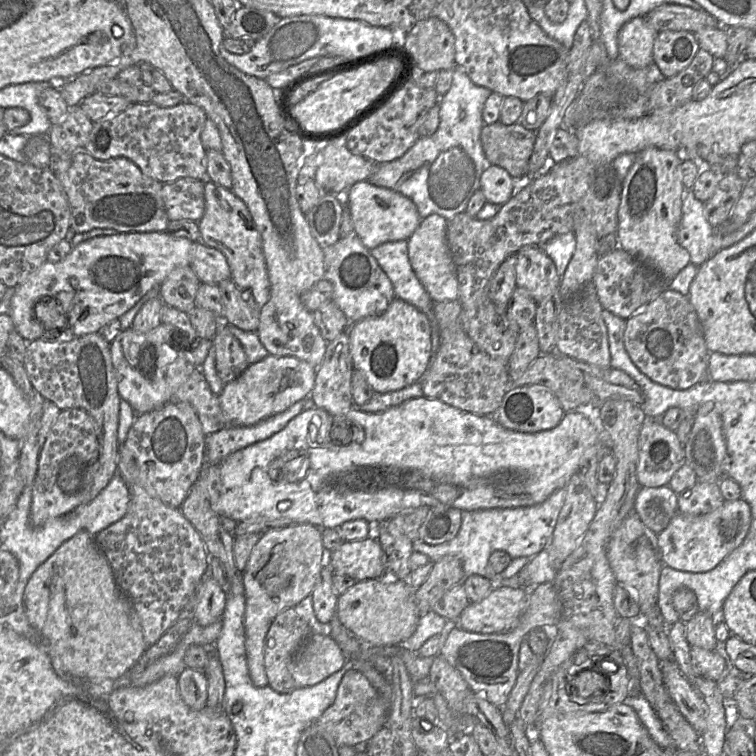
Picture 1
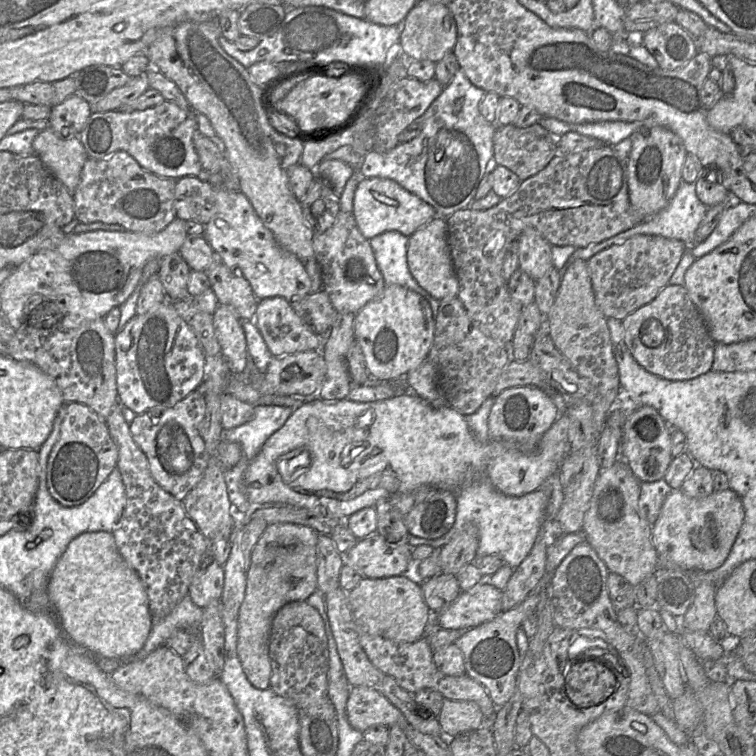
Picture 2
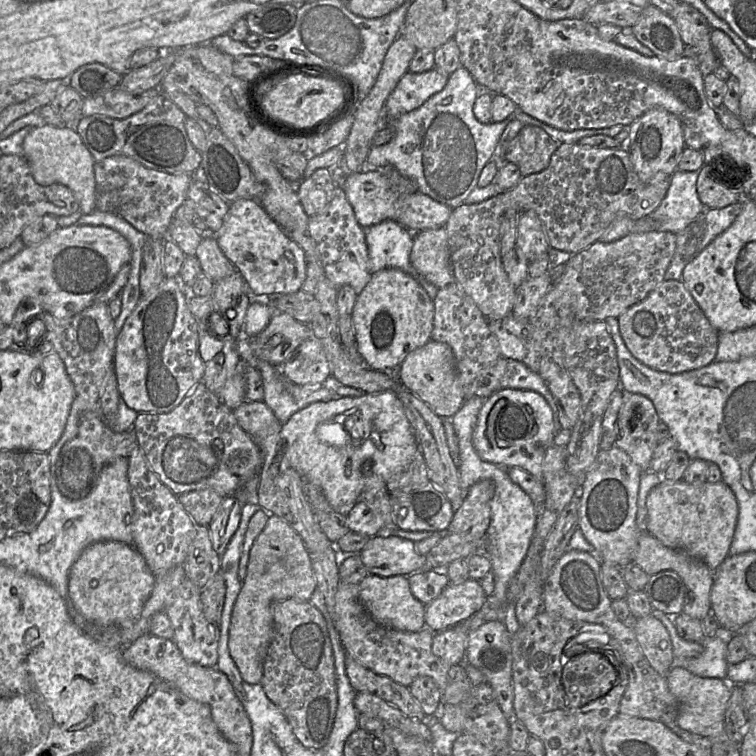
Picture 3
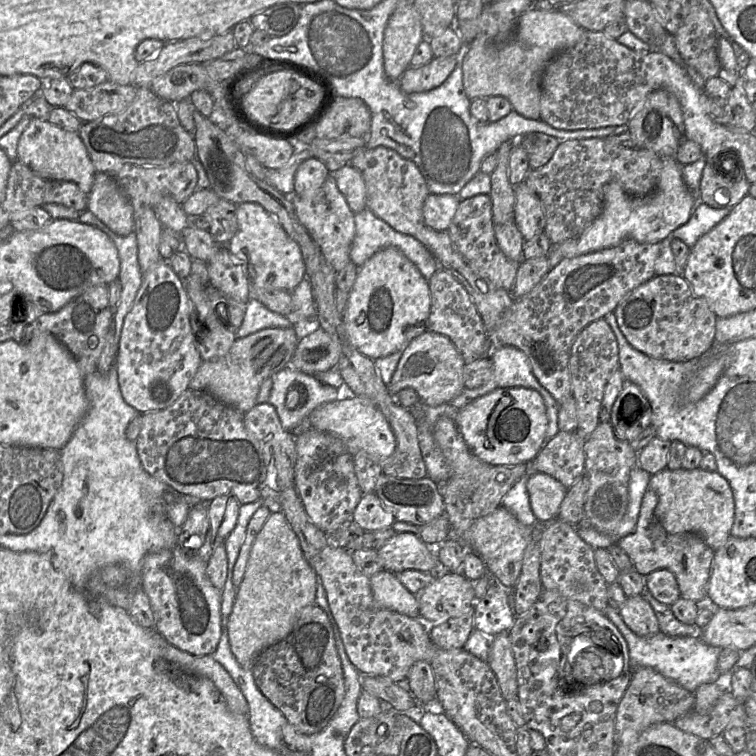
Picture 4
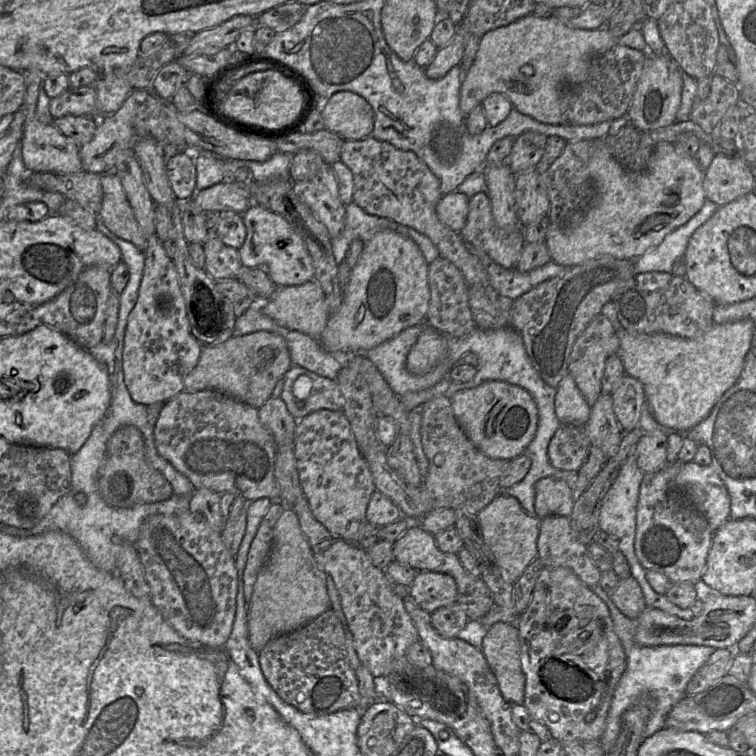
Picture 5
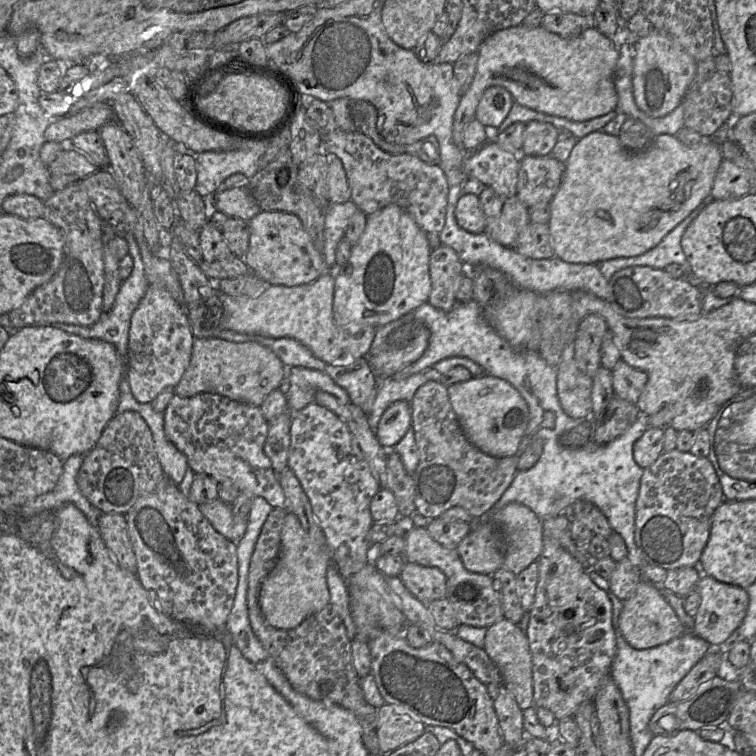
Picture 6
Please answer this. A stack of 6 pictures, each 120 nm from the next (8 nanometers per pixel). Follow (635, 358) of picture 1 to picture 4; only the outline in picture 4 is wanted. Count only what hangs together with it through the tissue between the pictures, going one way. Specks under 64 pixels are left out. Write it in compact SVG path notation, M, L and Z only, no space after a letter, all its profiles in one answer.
M680 274L656 275L628 292L614 310L628 343L651 358L685 362L701 357L715 342L717 316Z

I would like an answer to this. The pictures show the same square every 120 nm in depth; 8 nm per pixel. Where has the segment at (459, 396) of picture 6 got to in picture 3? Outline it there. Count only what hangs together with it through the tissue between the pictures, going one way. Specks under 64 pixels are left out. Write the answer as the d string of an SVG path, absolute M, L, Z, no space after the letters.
M503 388L485 399L472 444L483 460L504 468L521 467L543 483L542 463L556 434L552 410L542 395L531 390Z

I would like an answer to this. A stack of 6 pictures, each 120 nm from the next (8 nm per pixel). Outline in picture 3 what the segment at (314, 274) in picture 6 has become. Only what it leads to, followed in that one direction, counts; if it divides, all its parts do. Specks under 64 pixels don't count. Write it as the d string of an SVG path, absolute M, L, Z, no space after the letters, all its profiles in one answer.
M241 199L231 203L222 227L212 236L256 299L271 299L301 290L307 274L304 250L287 236L258 200Z

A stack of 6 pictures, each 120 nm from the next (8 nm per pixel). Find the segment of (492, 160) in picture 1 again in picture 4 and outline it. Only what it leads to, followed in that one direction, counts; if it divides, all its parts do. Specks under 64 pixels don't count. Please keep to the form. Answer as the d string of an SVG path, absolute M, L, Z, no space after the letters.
M531 132L516 140L527 153L531 170L544 166L553 156L559 140L542 132Z

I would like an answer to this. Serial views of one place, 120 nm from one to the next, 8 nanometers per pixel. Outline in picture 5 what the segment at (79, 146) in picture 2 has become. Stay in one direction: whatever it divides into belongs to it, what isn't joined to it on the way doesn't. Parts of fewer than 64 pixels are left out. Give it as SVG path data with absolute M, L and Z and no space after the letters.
M37 69L21 71L26 75L26 95L21 109L25 111L25 123L21 138L23 162L32 172L54 173L57 175L75 174L83 171L80 147L67 138L54 124L42 123L37 115L38 93L44 75Z

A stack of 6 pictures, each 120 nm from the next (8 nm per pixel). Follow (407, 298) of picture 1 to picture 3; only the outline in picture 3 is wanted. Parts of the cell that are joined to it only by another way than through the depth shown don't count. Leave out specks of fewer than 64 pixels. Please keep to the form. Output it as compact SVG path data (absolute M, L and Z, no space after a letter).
M385 220L365 230L370 272L398 268L417 280L434 301L438 288L428 282L411 264L414 234L393 220Z

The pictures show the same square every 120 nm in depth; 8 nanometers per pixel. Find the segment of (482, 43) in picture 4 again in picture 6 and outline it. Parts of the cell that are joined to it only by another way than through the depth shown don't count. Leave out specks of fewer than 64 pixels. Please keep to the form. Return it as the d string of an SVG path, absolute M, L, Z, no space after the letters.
M518 25L499 30L488 36L478 49L475 76L468 89L462 93L453 116L452 140L462 147L466 126L475 118L475 112L483 92L490 86L501 86L508 90L514 102L532 110L562 117L571 121L586 121L615 110L618 96L614 85L614 73L618 60L617 46L596 27L583 31L575 38L562 38L541 26L527 28Z

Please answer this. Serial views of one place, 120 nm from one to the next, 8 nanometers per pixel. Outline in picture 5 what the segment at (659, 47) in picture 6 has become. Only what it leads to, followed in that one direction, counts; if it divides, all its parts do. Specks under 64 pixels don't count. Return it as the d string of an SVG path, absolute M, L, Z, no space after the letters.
M645 53L642 75L633 94L626 116L629 122L643 132L667 127L675 123L681 104L682 71L670 56Z

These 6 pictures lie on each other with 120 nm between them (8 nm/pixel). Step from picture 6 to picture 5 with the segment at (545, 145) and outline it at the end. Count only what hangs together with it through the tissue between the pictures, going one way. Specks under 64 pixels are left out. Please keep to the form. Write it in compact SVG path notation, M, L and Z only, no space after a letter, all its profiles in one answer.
M532 131L519 135L507 157L511 171L516 174L534 168L544 153L547 138L544 134Z

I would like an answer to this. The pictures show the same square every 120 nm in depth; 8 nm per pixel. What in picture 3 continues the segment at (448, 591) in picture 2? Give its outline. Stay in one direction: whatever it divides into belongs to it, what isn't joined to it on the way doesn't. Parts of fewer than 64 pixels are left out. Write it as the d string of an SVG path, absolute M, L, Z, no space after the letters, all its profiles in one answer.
M446 568L416 571L408 576L413 596L427 605L435 600L450 583Z

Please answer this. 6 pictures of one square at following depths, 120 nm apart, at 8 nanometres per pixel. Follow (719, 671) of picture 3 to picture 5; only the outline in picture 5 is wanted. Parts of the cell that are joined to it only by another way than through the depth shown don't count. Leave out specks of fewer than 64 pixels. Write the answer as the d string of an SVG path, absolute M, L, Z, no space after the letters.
M600 584L593 586L592 590L608 606L616 634L626 654L626 668L615 689L605 731L600 739L602 748L608 754L620 733L624 712L644 695L651 696L655 701L655 708L647 723L644 739L663 729L668 713L687 696L688 682L716 649L698 645L640 646L634 639L636 620L625 616L612 602L611 597L604 592Z

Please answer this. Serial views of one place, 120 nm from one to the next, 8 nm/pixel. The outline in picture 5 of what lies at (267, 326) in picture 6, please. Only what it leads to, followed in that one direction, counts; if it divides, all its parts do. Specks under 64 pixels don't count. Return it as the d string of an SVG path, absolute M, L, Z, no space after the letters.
M315 279L300 285L277 286L273 295L262 302L262 312L278 325L300 331L318 340L328 323L328 305L325 294Z

